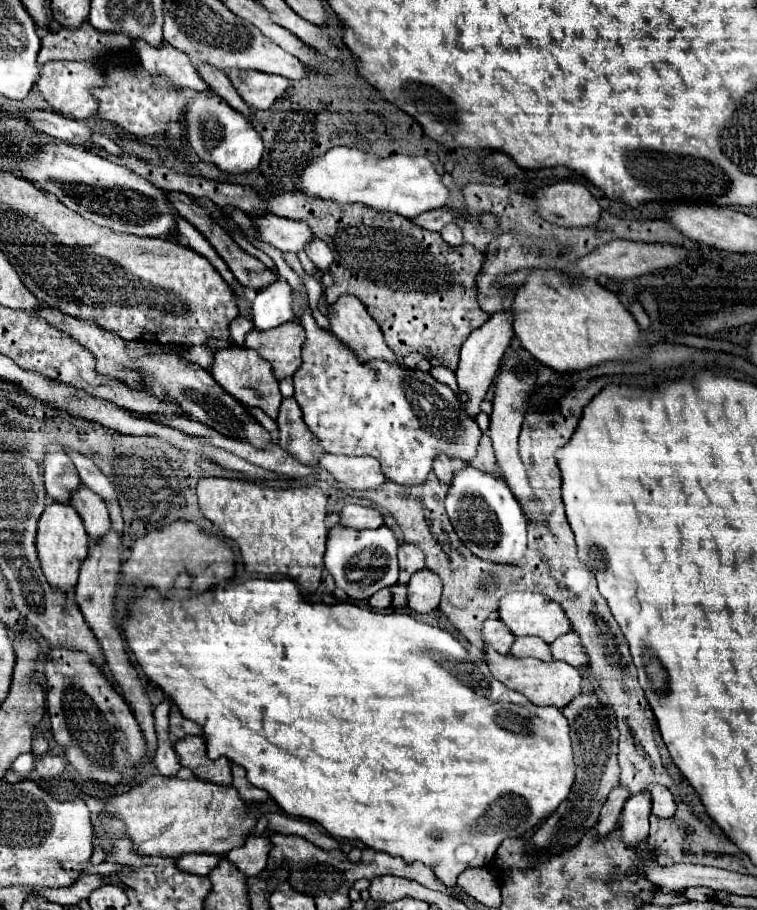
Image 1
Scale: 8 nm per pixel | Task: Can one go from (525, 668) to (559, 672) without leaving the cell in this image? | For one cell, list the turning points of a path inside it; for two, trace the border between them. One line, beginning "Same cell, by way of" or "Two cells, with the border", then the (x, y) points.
Same cell, by way of (542, 678)

